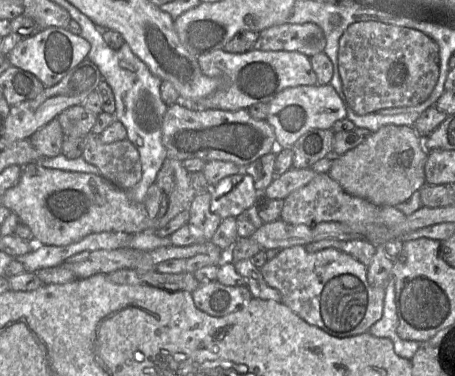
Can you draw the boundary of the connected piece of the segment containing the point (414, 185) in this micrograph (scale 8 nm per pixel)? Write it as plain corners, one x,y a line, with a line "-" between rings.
390,124
371,133
360,145
335,159
328,174
352,196
378,207
395,207
425,185
427,157
424,140
414,127

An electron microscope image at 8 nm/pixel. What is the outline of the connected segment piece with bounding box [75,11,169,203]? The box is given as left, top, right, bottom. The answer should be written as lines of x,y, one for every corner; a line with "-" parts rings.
75,12
76,20
81,27
81,36
91,45
87,59
96,64
103,79
112,88
115,97
115,118
127,130
127,139
137,148
141,165
142,178
133,188
126,190
129,198
137,203
144,203
149,187
155,183
157,174
168,158
167,150
162,143
162,123
168,105
162,100
160,93
161,79
154,75
148,66
136,56
128,43
119,49
112,49
104,40
102,29
88,16

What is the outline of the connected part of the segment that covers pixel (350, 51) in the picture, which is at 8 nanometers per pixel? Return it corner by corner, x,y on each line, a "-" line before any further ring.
360,21
348,26
339,40
338,69
343,92
358,115
423,103
438,81
439,63
438,44
430,36
412,28

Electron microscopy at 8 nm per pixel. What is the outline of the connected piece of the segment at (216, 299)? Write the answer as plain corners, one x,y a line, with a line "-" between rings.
217,280
201,284
192,296
198,309
214,317
238,311
252,298
247,285
227,286

